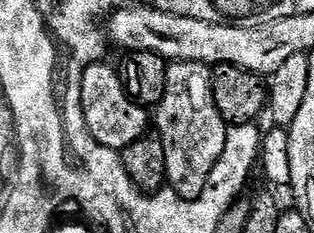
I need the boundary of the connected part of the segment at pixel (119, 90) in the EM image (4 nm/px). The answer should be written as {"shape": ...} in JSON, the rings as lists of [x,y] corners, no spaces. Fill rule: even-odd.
{"shape":[[[93,64],[84,69],[80,109],[94,140],[106,148],[123,152],[127,146],[134,144],[134,140],[149,133],[150,114],[145,107],[132,101],[132,97],[124,91],[124,82],[119,73],[104,65]]]}

